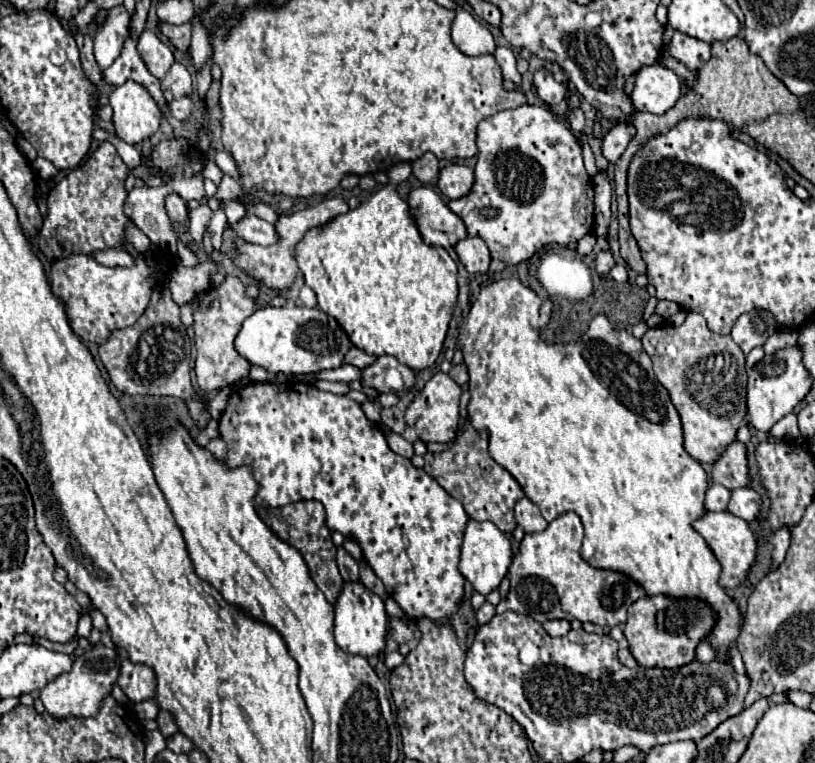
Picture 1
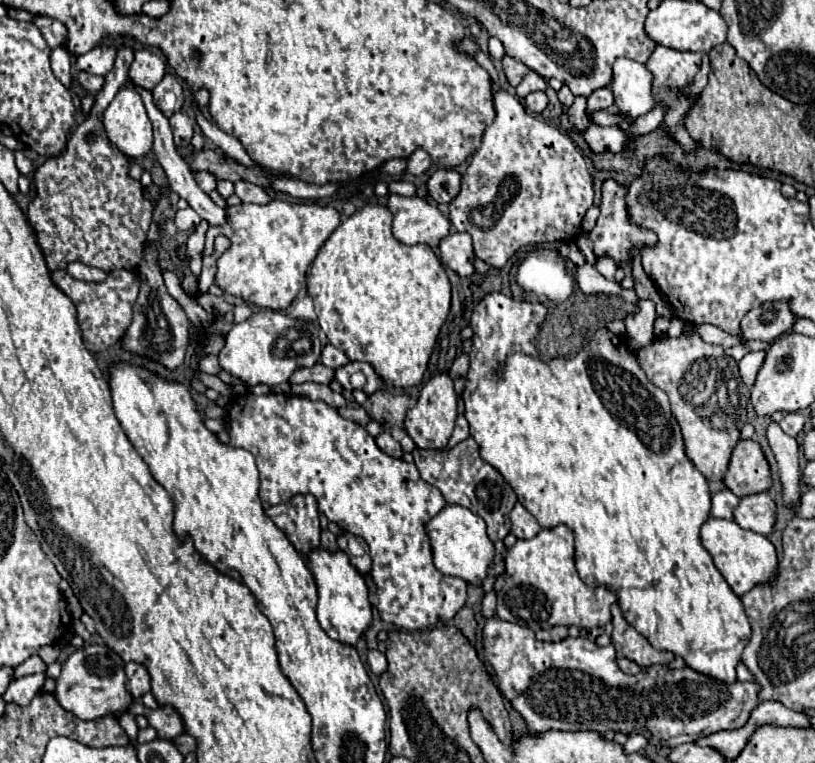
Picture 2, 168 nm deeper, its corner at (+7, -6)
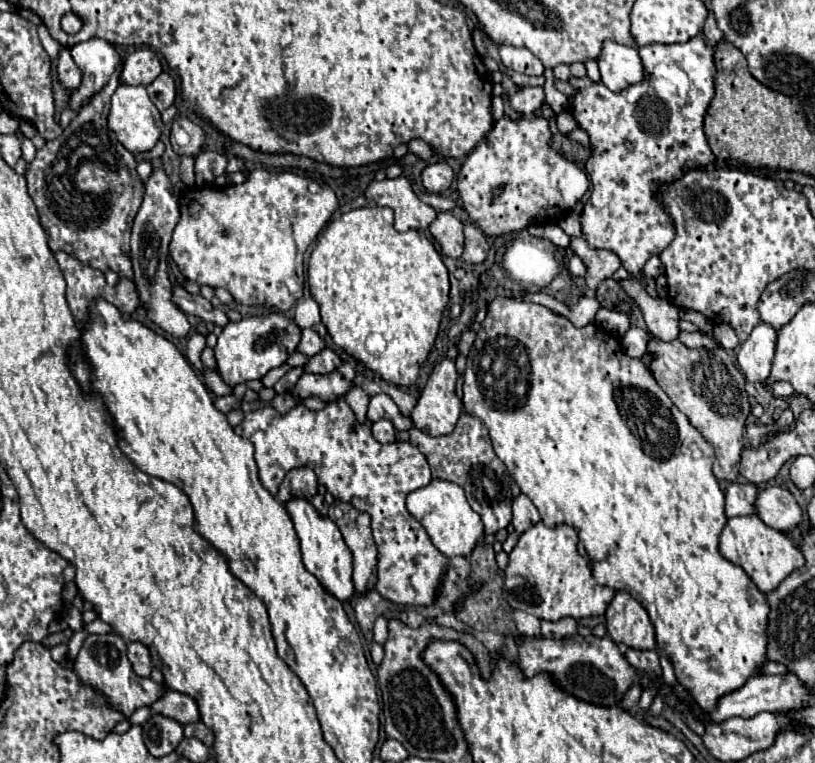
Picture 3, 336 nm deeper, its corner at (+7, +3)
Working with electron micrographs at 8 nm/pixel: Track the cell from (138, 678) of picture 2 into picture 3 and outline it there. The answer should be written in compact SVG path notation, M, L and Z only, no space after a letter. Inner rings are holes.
M129 642L127 646L129 646L129 660L133 664L133 670L139 676L149 676L151 670L153 670L149 648L145 644L141 644L141 642Z

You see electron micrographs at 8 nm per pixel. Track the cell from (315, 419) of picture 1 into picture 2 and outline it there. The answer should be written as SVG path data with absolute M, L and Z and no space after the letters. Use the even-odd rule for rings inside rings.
M247 391L243 395L233 395L227 403L225 429L229 431L231 447L247 449L255 455L261 479L259 499L263 509L285 503L293 499L293 495L311 493L317 499L319 511L331 523L337 523L347 533L367 541L373 561L371 577L377 583L377 609L383 621L405 631L419 631L453 619L465 605L467 585L461 579L447 577L433 567L433 549L429 547L429 535L425 535L425 523L429 523L433 515L439 515L447 503L441 491L419 477L415 463L405 463L403 459L385 455L361 425L341 417L339 411L329 407L325 401L311 401L293 393L253 395Z

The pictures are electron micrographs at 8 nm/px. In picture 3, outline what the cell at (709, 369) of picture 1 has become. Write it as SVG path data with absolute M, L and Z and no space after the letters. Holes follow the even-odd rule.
M655 338L649 342L647 348L655 354L651 374L657 384L715 448L713 474L719 480L735 482L739 476L741 452L745 450L745 422L751 412L745 392L745 376L741 374L741 370L735 368L731 356L721 346L717 346L715 350L691 350L679 340L663 342Z

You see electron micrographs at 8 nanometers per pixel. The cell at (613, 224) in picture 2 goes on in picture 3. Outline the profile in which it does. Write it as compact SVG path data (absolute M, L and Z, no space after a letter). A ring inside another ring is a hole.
M701 32L697 34L697 38L691 38L683 44L641 46L639 56L645 70L645 78L637 86L625 88L615 94L605 84L593 82L589 76L571 76L569 84L573 88L573 94L567 96L567 106L573 118L577 120L579 128L589 134L591 142L591 156L585 162L585 170L589 174L593 190L579 218L581 236L595 250L607 248L615 252L631 276L641 276L643 264L653 254L661 254L675 238L673 220L661 206L657 190L665 182L675 182L677 178L681 178L685 168L701 168L715 160L703 132L703 118L715 94L713 46L707 44L705 34Z

